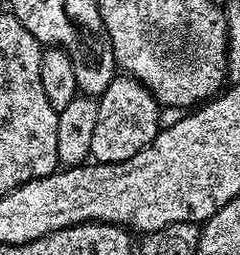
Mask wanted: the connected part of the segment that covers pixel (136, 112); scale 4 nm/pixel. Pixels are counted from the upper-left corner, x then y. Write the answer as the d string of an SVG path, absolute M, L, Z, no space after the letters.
M115 75L108 90L97 97L96 130L92 133L91 157L99 164L119 164L132 154L140 154L144 146L156 138L160 130L160 105L153 94L133 76Z

